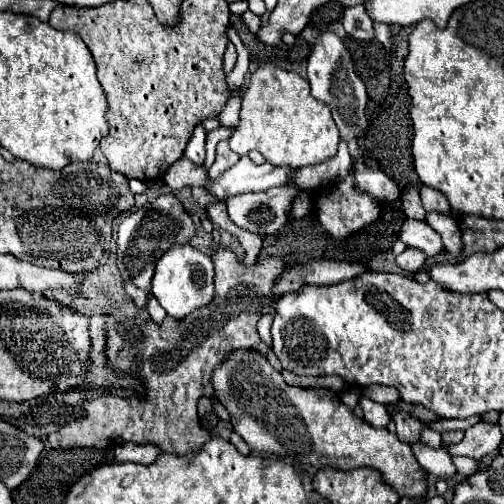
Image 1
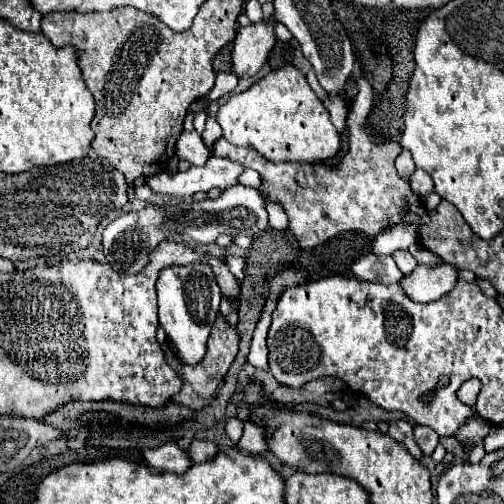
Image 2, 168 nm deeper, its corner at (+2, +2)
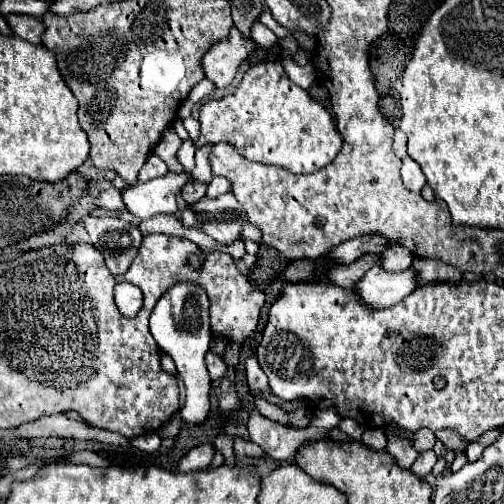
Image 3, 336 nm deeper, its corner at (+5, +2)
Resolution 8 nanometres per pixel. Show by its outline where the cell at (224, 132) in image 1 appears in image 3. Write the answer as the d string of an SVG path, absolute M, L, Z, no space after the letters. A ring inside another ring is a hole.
M187 139L187 141L181 145L177 157L179 157L179 161L195 161L195 159L193 159L193 157L195 157L195 143L193 143L191 139Z

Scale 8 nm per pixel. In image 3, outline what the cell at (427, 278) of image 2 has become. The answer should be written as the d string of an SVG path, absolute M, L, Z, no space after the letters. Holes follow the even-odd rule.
M373 267L365 273L355 291L361 295L363 303L377 307L391 307L411 295L419 285L419 271L405 269L399 273L389 273L383 267Z

